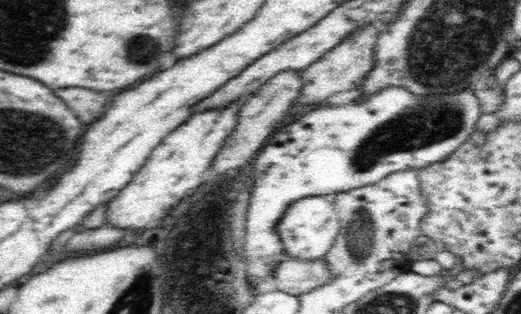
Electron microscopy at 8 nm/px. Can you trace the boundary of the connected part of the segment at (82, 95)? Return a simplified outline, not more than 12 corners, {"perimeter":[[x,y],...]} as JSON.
{"perimeter":[[54,90],[84,122],[98,120],[108,92]]}

